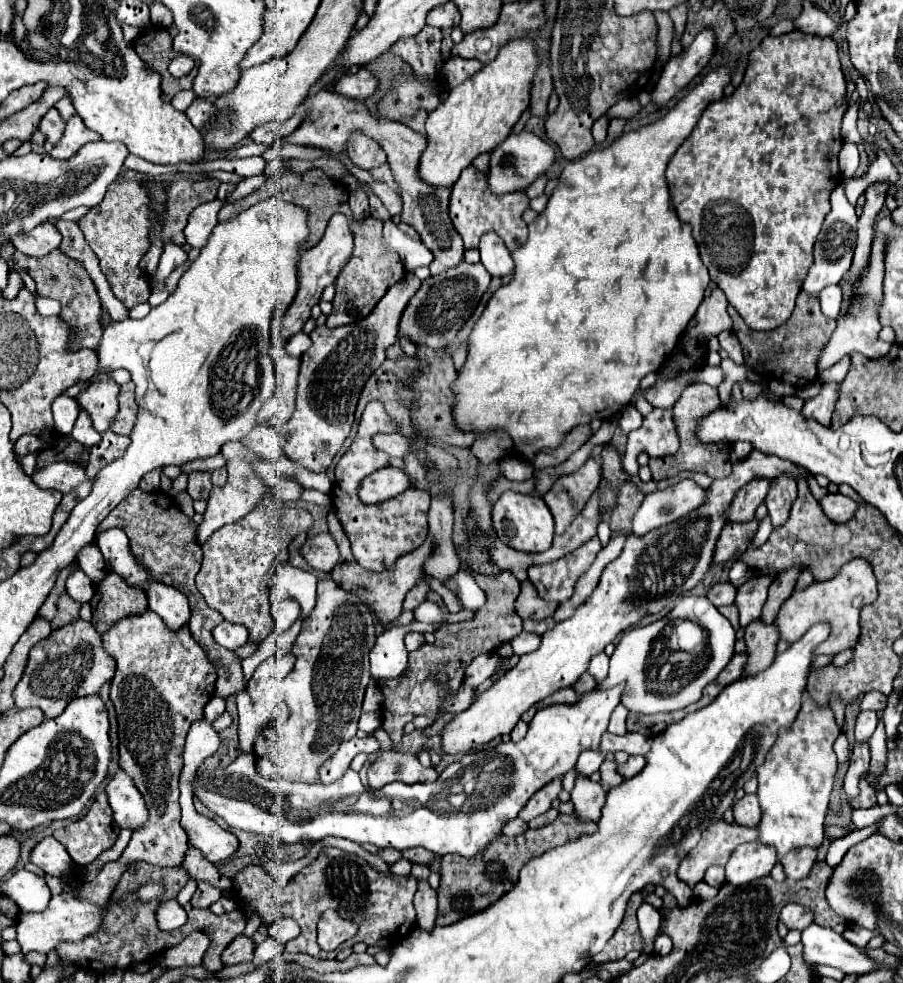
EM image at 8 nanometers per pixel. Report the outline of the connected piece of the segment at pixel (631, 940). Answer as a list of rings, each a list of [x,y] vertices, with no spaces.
[[[641,893],[633,895],[629,905],[627,905],[627,915],[621,923],[621,927],[617,929],[615,937],[609,939],[609,943],[605,945],[605,949],[595,955],[591,961],[593,963],[607,963],[607,961],[619,961],[623,959],[631,949],[641,951],[643,949],[643,939],[639,933],[639,925],[637,925],[637,907],[641,905]]]

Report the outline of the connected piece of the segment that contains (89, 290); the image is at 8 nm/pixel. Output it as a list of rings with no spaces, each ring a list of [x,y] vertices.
[[[59,249],[51,251],[49,255],[37,259],[37,257],[27,257],[19,251],[15,251],[13,255],[13,265],[7,261],[7,267],[9,271],[27,271],[33,281],[37,283],[37,293],[43,295],[43,297],[51,297],[51,299],[57,299],[61,303],[61,313],[59,317],[73,329],[73,337],[71,337],[71,351],[77,351],[77,349],[93,349],[99,339],[101,339],[101,325],[99,325],[99,319],[101,319],[101,303],[99,303],[99,297],[95,293],[95,287],[93,287],[93,281],[83,275],[79,277],[79,269],[75,261],[67,259]]]

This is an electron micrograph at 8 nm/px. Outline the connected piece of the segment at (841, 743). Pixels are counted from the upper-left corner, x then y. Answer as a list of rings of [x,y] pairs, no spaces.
[[[841,733],[834,743],[833,749],[837,756],[838,763],[845,763],[851,758],[851,748],[844,733]]]

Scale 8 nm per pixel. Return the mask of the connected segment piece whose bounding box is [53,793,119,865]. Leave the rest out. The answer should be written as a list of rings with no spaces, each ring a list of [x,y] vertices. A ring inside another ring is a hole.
[[[99,793],[95,797],[85,817],[53,833],[53,837],[65,845],[77,865],[93,863],[101,851],[113,847],[117,835],[119,827],[113,823],[113,811],[105,793]]]

